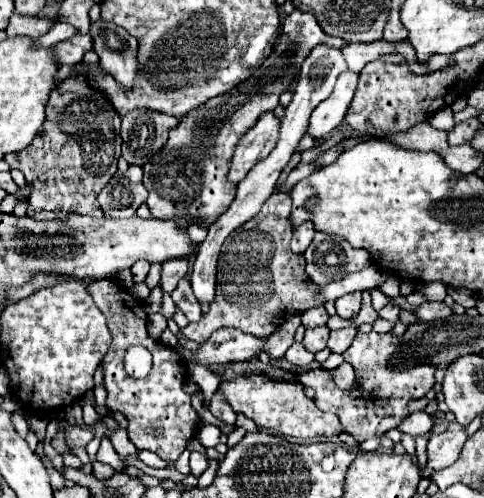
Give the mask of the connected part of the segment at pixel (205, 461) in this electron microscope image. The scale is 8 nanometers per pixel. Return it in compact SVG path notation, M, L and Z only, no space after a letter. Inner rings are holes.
M198 451L191 452L189 459L190 472L199 477L209 466L209 459L205 453Z

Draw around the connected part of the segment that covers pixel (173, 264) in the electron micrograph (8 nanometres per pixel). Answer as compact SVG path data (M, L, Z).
M175 258L163 262L163 272L161 272L161 288L163 292L173 292L177 282L185 278L189 272L189 260L187 258Z

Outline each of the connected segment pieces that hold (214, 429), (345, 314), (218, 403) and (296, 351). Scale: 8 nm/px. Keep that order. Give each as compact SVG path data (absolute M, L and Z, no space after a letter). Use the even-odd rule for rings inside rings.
M203 424L197 440L199 440L205 448L213 448L213 446L219 444L219 436L221 436L221 428L219 428L219 426L215 426L215 424Z
M351 292L351 294L337 298L335 306L337 306L337 314L341 318L355 318L361 308L361 292Z
M213 396L213 400L211 400L211 404L209 404L209 410L213 412L213 416L215 418L219 418L221 422L225 422L225 424L229 424L229 426L233 426L235 424L235 418L237 418L237 414L233 412L233 408L221 398L221 396Z
M293 342L289 346L289 350L285 352L285 358L295 364L295 366L307 366L315 360L315 354L313 352L307 352L307 348L303 348L301 342Z

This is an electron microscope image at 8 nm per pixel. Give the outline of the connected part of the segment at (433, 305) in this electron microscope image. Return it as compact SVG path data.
M423 302L421 306L417 306L413 310L415 318L421 322L433 322L433 320L441 320L453 314L451 308L447 308L443 302Z

